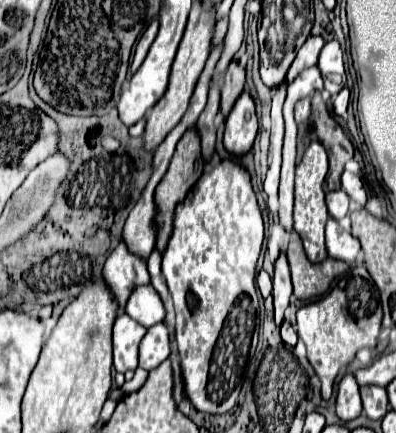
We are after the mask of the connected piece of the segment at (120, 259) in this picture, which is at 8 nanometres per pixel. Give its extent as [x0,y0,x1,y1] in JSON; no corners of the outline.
[103,239,151,311]

